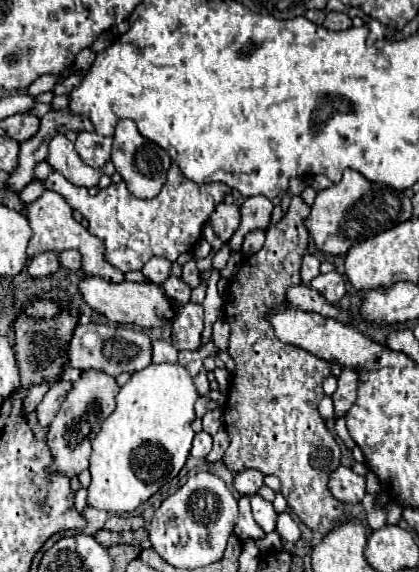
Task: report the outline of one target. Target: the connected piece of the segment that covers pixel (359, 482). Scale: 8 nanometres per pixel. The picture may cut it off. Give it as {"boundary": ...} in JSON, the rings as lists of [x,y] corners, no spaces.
{"boundary":[[[339,466],[329,478],[329,490],[339,502],[357,504],[365,496],[365,478],[347,466]]]}

